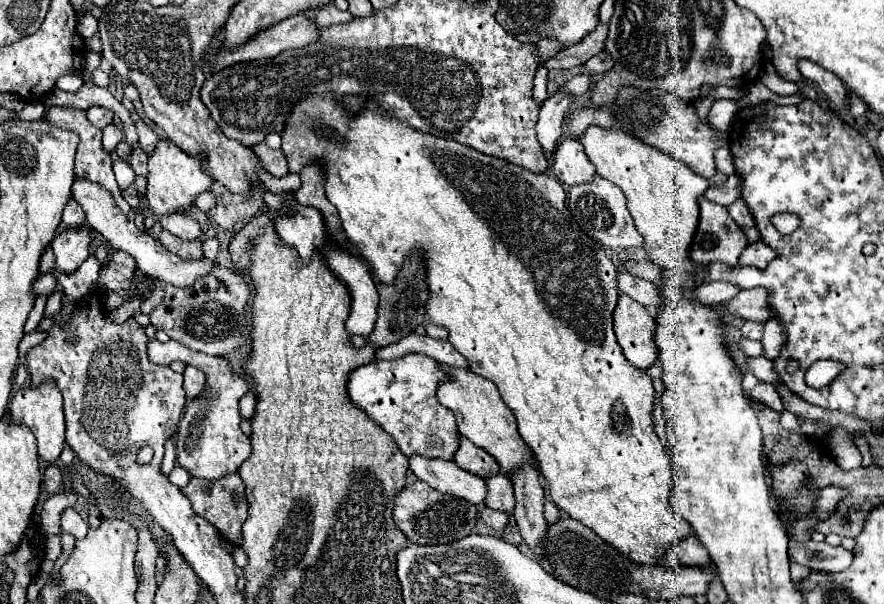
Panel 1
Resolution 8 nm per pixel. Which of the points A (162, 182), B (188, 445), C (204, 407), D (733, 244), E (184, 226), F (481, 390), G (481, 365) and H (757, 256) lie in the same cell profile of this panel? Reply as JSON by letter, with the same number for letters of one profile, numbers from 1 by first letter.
{"A":1,"B":2,"C":2,"D":3,"E":4,"F":5,"G":6,"H":7}

